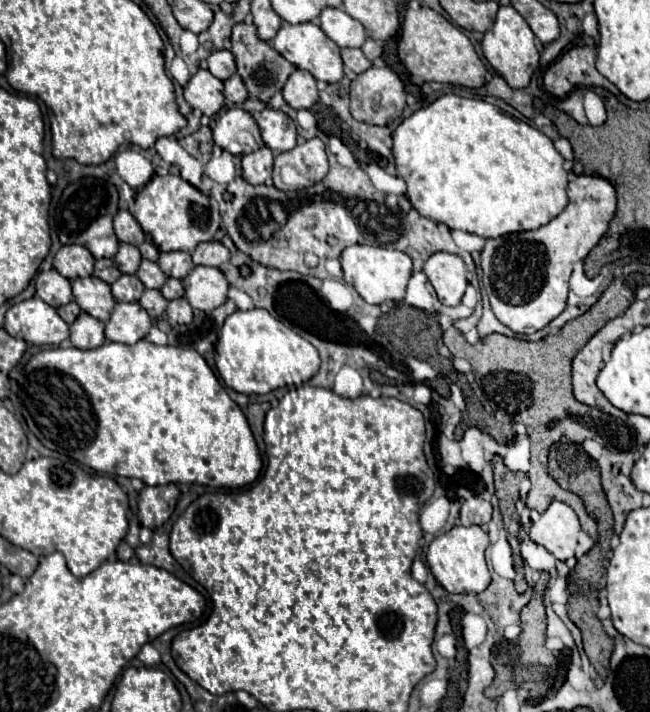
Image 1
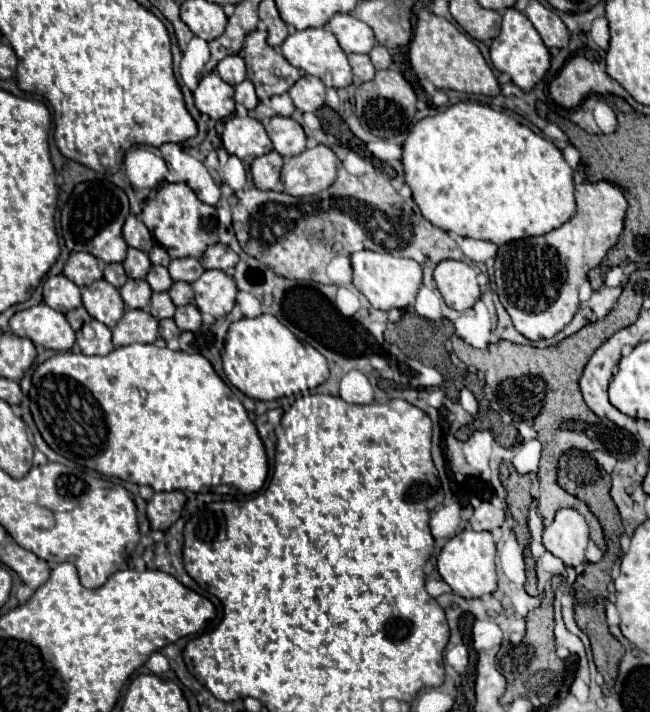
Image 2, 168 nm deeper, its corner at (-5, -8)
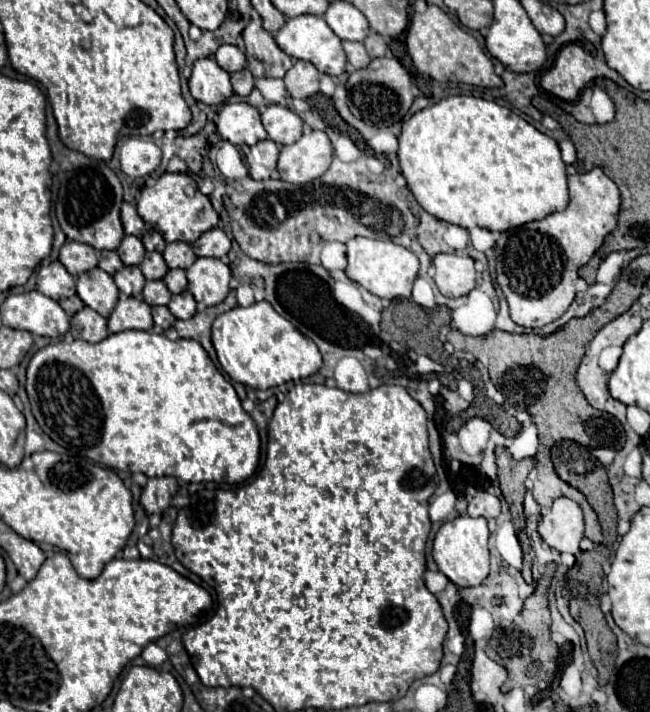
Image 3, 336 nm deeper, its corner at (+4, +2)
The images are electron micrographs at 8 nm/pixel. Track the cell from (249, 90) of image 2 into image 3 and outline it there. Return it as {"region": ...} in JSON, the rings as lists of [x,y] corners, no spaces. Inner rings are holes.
{"region":[[[244,68],[244,70],[240,70],[240,72],[234,72],[230,78],[232,78],[234,94],[246,98],[246,96],[252,92],[252,88],[254,88],[254,78],[252,78],[252,74],[250,74],[248,68]]]}

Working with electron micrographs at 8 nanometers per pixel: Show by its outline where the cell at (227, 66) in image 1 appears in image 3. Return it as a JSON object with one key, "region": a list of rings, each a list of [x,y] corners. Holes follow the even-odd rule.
{"region":[[[228,44],[220,46],[216,50],[214,58],[216,58],[218,66],[224,68],[226,72],[230,72],[230,74],[232,72],[238,72],[238,70],[242,70],[246,66],[246,56],[236,46],[228,46]]]}

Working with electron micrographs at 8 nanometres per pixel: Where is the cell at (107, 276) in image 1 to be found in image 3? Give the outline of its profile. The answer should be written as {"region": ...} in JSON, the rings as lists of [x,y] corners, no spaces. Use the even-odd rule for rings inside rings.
{"region":[[[100,252],[98,268],[102,268],[102,270],[108,272],[108,274],[116,274],[118,270],[124,268],[124,264],[122,264],[122,260],[118,258],[116,252]]]}

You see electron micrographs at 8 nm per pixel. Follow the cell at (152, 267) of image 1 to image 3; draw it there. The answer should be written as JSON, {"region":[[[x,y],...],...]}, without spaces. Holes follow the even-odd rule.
{"region":[[[150,252],[150,254],[146,254],[146,258],[142,260],[140,270],[142,270],[142,274],[146,276],[146,280],[160,280],[160,278],[166,276],[168,266],[166,266],[166,262],[164,262],[164,258],[162,258],[160,252]]]}

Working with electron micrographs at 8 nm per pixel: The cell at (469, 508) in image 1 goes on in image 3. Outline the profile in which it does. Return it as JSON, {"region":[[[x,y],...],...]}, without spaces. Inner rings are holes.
{"region":[[[478,492],[468,504],[468,516],[472,518],[482,516],[490,520],[490,518],[498,518],[498,514],[500,514],[500,500],[488,492]]]}

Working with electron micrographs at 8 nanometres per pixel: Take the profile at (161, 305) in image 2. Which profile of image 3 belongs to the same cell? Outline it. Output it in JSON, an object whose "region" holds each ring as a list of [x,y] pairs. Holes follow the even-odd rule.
{"region":[[[152,280],[146,282],[144,290],[142,290],[142,298],[146,304],[150,306],[158,306],[158,304],[168,304],[170,302],[170,290],[166,288],[166,284],[162,280]]]}

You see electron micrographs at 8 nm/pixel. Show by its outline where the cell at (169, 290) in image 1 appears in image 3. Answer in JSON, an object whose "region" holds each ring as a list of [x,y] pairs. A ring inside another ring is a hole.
{"region":[[[168,270],[168,274],[164,276],[164,284],[168,286],[168,290],[172,294],[180,294],[186,290],[186,274],[182,270]]]}

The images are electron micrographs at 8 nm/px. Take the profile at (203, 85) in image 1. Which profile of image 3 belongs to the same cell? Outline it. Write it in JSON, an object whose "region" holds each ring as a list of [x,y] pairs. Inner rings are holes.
{"region":[[[212,56],[194,62],[188,86],[190,94],[202,104],[222,104],[232,96],[230,74],[222,70]]]}

